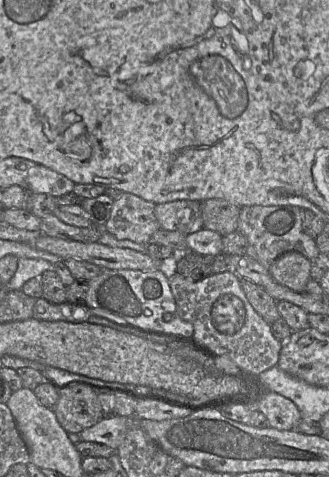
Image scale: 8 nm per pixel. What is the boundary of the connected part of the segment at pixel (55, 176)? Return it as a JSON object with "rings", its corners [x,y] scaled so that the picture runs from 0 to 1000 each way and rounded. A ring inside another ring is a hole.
{"rings":[[[112,344],[88,358],[79,388],[91,405],[134,405],[176,413],[219,403],[228,384],[201,369]]]}

